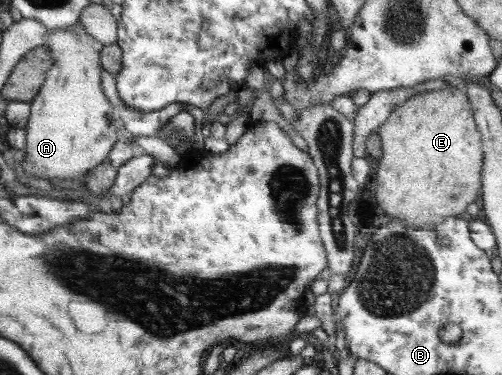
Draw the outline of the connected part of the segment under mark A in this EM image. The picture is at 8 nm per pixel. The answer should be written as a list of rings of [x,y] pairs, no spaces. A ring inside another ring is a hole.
[[[80,22],[72,29],[50,32],[45,38],[44,45],[53,55],[54,67],[45,77],[45,84],[37,97],[31,102],[31,115],[26,126],[25,157],[20,166],[27,176],[46,178],[46,180],[75,180],[93,171],[108,156],[114,143],[118,141],[118,132],[112,120],[112,106],[108,98],[102,94],[100,86],[100,46]]]

